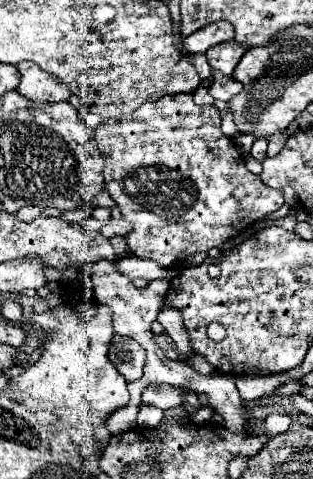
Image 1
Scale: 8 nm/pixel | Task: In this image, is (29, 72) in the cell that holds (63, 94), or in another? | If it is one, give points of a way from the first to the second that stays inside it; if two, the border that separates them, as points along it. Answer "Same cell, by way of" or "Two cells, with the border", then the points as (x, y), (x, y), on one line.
Same cell, by way of (40, 86)

